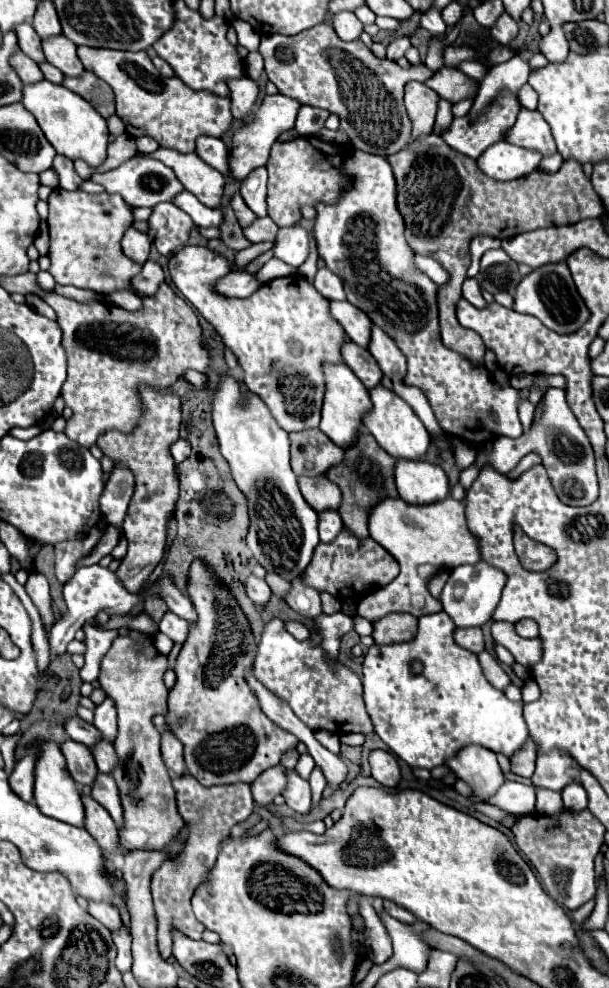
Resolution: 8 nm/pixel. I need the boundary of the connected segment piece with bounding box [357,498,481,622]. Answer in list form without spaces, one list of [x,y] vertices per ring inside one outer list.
[[[465,498],[441,500],[439,504],[425,506],[411,506],[403,500],[383,500],[369,514],[369,532],[371,538],[387,548],[401,564],[401,574],[391,584],[361,598],[357,616],[369,622],[377,622],[393,612],[407,612],[421,618],[443,610],[441,602],[429,594],[429,580],[443,570],[461,564],[477,564],[481,560],[481,546],[467,526]]]

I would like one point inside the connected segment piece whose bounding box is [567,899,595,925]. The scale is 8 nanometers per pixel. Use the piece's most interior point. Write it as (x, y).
(578, 916)

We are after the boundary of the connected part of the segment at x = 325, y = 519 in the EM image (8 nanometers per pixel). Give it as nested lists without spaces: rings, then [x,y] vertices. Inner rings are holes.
[[[337,510],[319,514],[319,536],[321,536],[321,542],[333,542],[339,536],[341,530],[343,530],[343,524],[341,524],[341,516],[337,514]]]

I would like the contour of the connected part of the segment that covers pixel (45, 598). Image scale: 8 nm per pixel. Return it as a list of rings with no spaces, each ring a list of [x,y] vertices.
[[[29,574],[29,580],[25,582],[25,592],[31,596],[33,604],[37,606],[39,614],[41,614],[41,622],[45,628],[47,638],[51,636],[51,628],[55,626],[55,616],[53,616],[53,600],[49,594],[49,582],[43,574]]]

